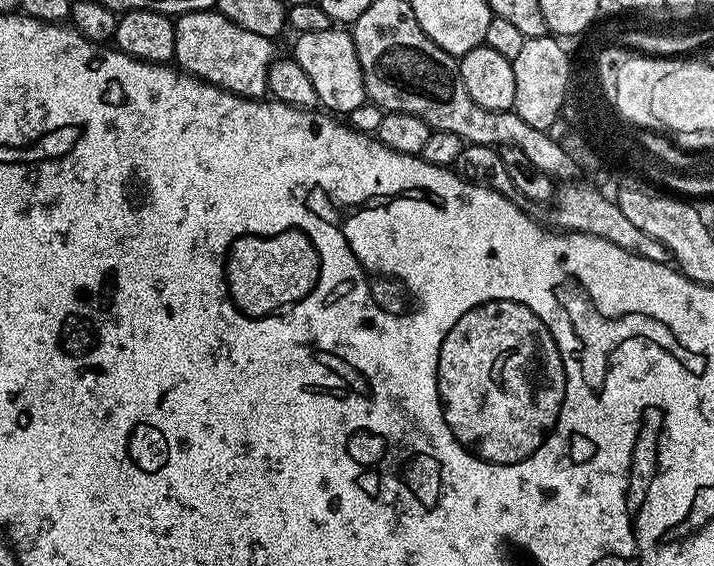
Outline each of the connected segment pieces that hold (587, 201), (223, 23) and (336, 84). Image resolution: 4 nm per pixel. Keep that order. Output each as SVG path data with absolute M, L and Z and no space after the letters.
M572 178L561 183L555 189L554 205L556 204L556 216L560 219L559 227L570 232L585 232L594 234L598 238L606 238L606 242L614 242L614 246L622 246L630 254L638 254L642 258L650 258L650 262L667 264L670 260L668 247L658 238L650 238L626 214L622 214L619 203L608 196L603 196L592 184L583 184L580 178Z
M215 10L183 12L181 16L175 17L174 23L175 63L189 76L239 96L260 98L267 93L268 71L278 56L272 45L275 43L269 37L242 30L242 26L230 22L230 18Z
M340 26L318 30L315 34L299 34L295 37L291 55L302 66L303 72L310 77L314 91L318 93L320 104L329 113L347 114L366 103L368 95L364 89L364 79L360 63L356 57L356 47L351 31Z

